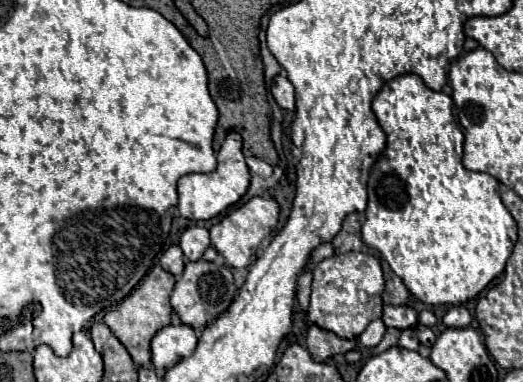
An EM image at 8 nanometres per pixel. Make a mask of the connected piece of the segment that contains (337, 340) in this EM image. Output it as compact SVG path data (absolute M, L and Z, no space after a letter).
M312 325L308 331L308 337L306 337L306 345L308 345L310 355L316 361L326 361L338 353L352 351L356 347L356 341L354 339L342 339L342 337L334 335L332 331L326 331L318 325Z

